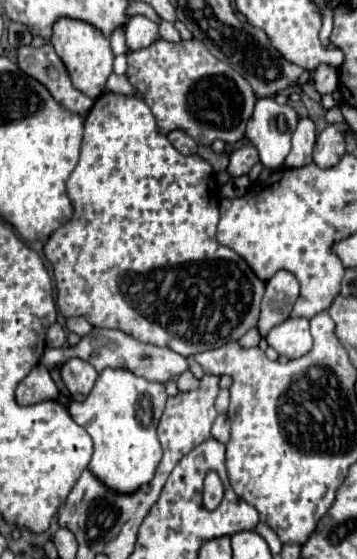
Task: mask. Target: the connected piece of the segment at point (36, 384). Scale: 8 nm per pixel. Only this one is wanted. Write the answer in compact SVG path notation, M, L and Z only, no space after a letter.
M45 365L33 367L33 371L19 383L17 387L17 403L19 405L35 405L47 399L57 399L59 389L51 379L51 373Z

